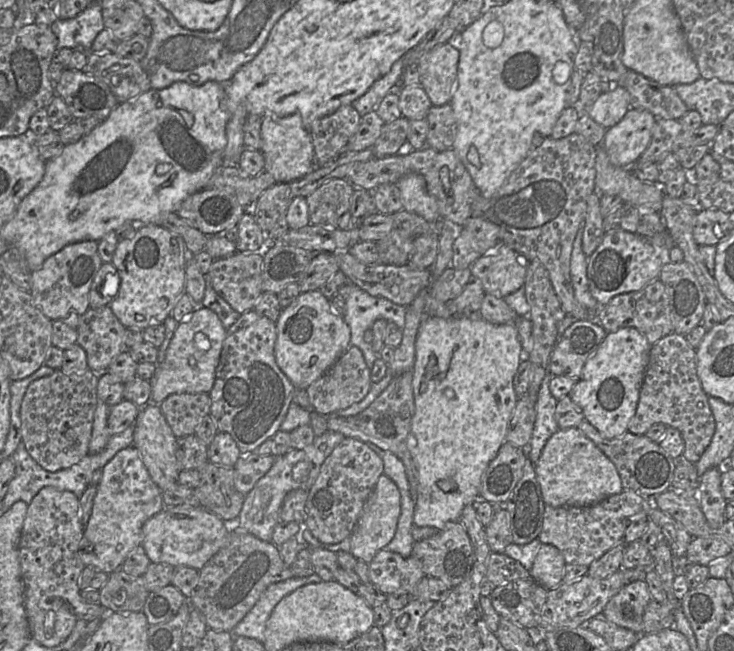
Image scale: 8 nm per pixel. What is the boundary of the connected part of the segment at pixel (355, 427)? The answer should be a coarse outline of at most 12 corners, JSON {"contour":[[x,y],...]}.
{"contour":[[413,370],[364,411],[327,416],[328,430],[373,443],[405,466],[415,507],[418,470],[407,446]]}

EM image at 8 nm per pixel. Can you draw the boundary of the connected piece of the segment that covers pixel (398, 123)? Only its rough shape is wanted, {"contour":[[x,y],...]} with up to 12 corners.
{"contour":[[409,120],[385,123],[371,147],[375,158],[396,155],[407,140]]}

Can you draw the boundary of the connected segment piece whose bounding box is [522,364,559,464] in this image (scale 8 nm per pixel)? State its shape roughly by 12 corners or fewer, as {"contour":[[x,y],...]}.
{"contour":[[547,373],[538,391],[536,421],[525,450],[536,463],[549,438],[559,429],[558,399],[550,392],[554,375]]}

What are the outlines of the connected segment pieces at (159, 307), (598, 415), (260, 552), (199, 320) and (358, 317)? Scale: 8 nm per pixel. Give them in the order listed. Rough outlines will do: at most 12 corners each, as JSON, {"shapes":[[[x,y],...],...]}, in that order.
{"shapes":[[[138,224],[112,264],[127,329],[163,324],[186,293],[186,244]],[[608,332],[568,394],[603,438],[628,431],[651,346]],[[231,527],[188,600],[232,632],[269,585],[294,577],[279,547]],[[198,305],[149,380],[150,401],[209,393],[226,333]],[[350,283],[343,319],[370,370],[378,354],[365,331],[378,319],[404,329],[406,306]]]}

